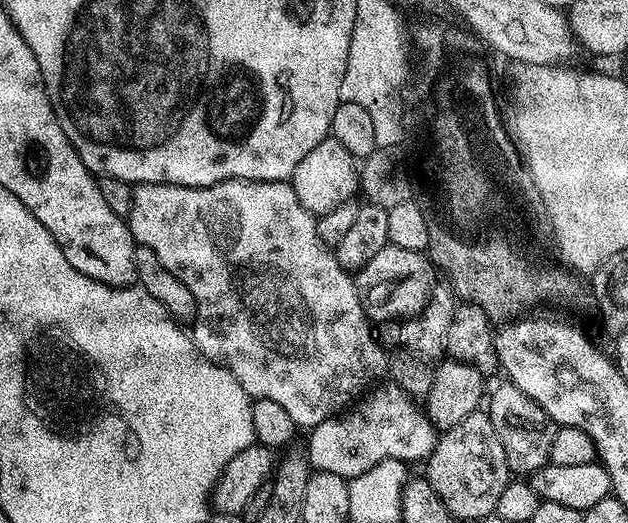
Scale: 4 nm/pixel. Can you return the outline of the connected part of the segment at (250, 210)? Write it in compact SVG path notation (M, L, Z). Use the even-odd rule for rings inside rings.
M227 179L224 183L215 183L211 187L182 187L176 183L141 183L132 190L131 208L125 218L127 228L131 230L131 236L135 238L136 244L145 249L153 249L161 265L165 265L165 269L169 269L169 273L173 273L173 277L177 277L177 281L181 281L181 285L185 285L185 289L193 293L193 301L199 310L193 320L193 328L195 327L193 338L198 351L211 362L229 369L229 373L237 377L241 389L245 389L245 393L250 395L252 400L277 401L277 405L282 405L288 411L289 417L293 417L296 428L310 429L321 421L332 419L334 415L350 408L368 388L378 384L388 374L388 352L376 341L372 324L363 314L363 303L359 299L359 290L355 287L352 272L341 266L332 248L320 242L317 237L316 216L306 211L301 201L297 201L297 193L291 188L290 182Z

